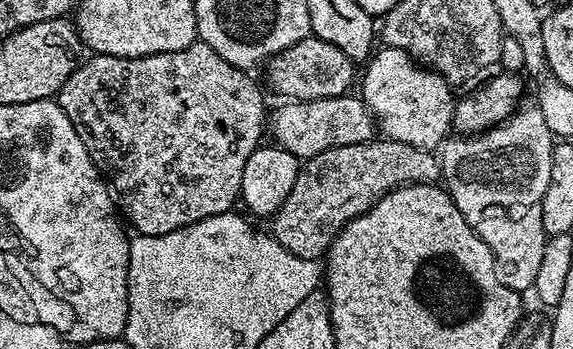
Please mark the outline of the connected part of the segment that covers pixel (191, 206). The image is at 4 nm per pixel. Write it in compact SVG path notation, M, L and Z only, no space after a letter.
M196 41L185 49L177 49L169 53L153 53L136 59L121 55L97 54L92 54L90 58L80 62L79 67L69 77L69 81L65 81L65 85L58 93L57 102L65 113L65 117L73 121L73 129L77 129L77 137L85 141L85 149L89 157L95 162L95 168L103 176L107 188L111 190L111 198L115 200L118 214L128 224L131 222L136 227L134 230L140 235L164 235L173 233L173 229L181 229L185 225L201 221L205 217L213 217L217 213L232 210L241 199L239 190L241 177L245 173L245 161L249 161L256 147L260 146L262 139L259 138L265 135L263 95L259 92L258 85L247 76L250 74L244 68L234 67L232 63L225 61L221 53L217 53L202 41Z

